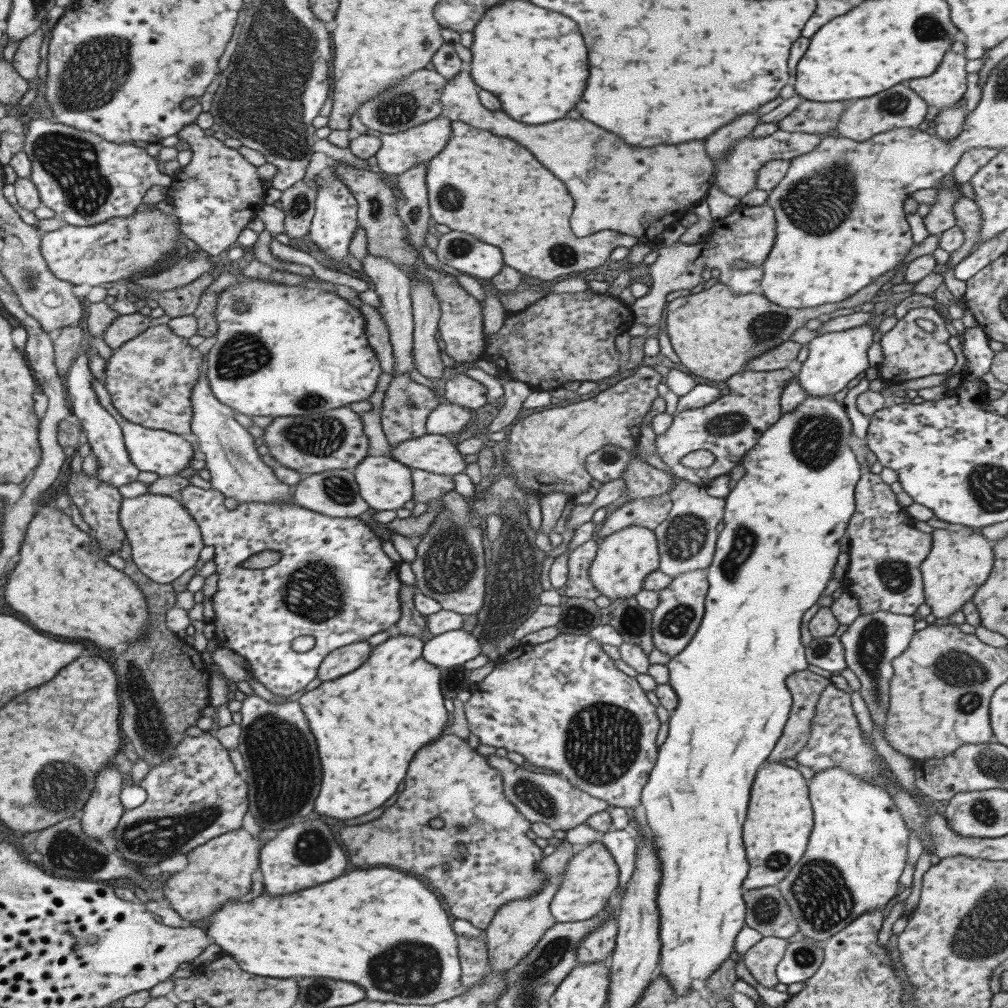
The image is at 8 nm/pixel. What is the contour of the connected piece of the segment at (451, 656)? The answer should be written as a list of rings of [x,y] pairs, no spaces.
[[[463,629],[433,635],[422,647],[423,660],[443,669],[461,666],[481,652],[479,641]]]

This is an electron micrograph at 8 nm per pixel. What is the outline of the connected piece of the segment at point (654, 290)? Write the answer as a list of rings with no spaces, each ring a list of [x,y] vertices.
[[[764,203],[751,207],[738,206],[731,214],[715,221],[707,232],[708,235],[699,242],[684,244],[677,240],[667,246],[660,246],[655,250],[655,264],[649,267],[650,288],[629,307],[633,322],[651,328],[659,321],[665,295],[675,290],[690,290],[697,286],[703,270],[713,270],[717,282],[727,286],[735,295],[751,293],[753,288],[760,285],[762,264],[773,246],[775,227],[774,212],[769,205]]]

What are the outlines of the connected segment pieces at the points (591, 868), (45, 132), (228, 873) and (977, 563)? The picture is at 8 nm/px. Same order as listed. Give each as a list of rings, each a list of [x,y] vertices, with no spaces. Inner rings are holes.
[[[600,840],[577,847],[565,865],[563,881],[550,902],[551,916],[556,923],[573,923],[586,922],[598,915],[606,905],[609,894],[617,888],[617,875],[619,872],[613,857]]]
[[[27,117],[26,122],[23,150],[31,167],[28,180],[35,185],[40,204],[51,208],[54,216],[65,225],[93,226],[114,216],[119,218],[129,216],[141,204],[141,198],[147,188],[155,184],[167,187],[172,181],[171,177],[157,170],[155,159],[149,156],[144,148],[125,143],[110,143],[92,132],[82,131],[42,117]]]
[[[242,827],[204,842],[185,854],[186,861],[179,867],[180,872],[172,874],[163,884],[164,897],[187,924],[207,919],[228,900],[238,900],[243,894],[250,894],[251,874],[259,866],[259,848],[262,844],[258,836],[251,836]]]
[[[960,527],[960,530],[933,529],[930,551],[920,564],[924,603],[930,608],[930,617],[945,618],[961,610],[965,602],[972,600],[973,593],[985,582],[995,566],[992,544],[979,530]]]

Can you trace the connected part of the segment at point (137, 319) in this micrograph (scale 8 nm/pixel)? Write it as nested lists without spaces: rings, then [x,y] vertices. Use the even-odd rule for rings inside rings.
[[[137,310],[132,314],[117,315],[112,323],[103,331],[102,338],[111,349],[119,348],[126,340],[143,332],[149,324],[150,318]]]

